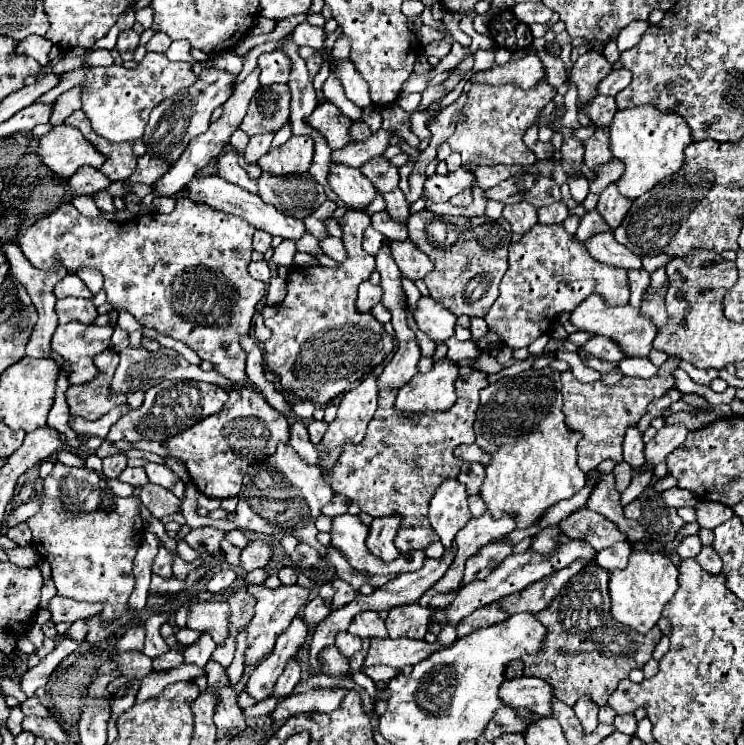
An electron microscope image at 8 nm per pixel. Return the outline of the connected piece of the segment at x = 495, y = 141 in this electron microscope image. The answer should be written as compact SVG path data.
M539 82L535 88L523 90L513 84L503 84L501 88L487 88L485 84L475 84L467 92L467 104L463 106L455 132L449 136L447 144L451 150L463 156L463 168L473 170L477 166L497 166L497 164L517 164L529 166L535 162L535 154L523 144L523 134L535 124L539 112L553 100L557 90Z

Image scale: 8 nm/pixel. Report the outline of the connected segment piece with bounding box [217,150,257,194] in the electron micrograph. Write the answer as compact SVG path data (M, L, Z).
M237 150L225 152L219 160L217 160L217 176L221 176L227 182L233 182L253 194L257 194L257 180L251 180L249 174L245 172L245 168L239 164L239 154Z

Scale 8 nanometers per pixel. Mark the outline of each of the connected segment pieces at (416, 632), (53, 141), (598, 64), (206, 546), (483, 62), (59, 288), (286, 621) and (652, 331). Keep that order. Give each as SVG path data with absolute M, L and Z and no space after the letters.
M409 604L409 606L395 606L389 610L389 616L385 620L389 638L423 638L427 634L431 610L421 604Z
M67 124L55 126L41 138L39 156L43 158L45 166L61 178L69 178L85 164L101 168L101 164L107 160L107 156L103 156L89 140L85 140L77 128Z
M589 50L587 54L579 56L579 60L571 68L571 82L577 86L581 104L589 104L597 96L597 84L611 70L613 66L603 58L603 54L595 50Z
M197 528L185 536L185 542L201 554L213 554L213 552L221 550L219 542L223 538L225 538L225 532L221 532L217 528Z
M495 43L491 50L478 49L474 53L475 64L471 74L492 68L495 65L495 51L497 49L498 46Z
M67 274L57 286L55 286L55 296L57 298L67 298L67 296L75 296L75 298L87 298L93 300L93 294L89 292L89 288L83 284L83 280L75 274Z
M249 584L249 590L253 592L253 596L257 598L255 604L255 616L247 628L247 650L245 650L245 668L257 666L275 646L275 640L281 632L285 632L285 628L291 624L291 620L297 616L299 608L309 600L311 590L295 584L295 586L279 586L277 590L271 590L267 586L257 586L257 584Z
M597 294L589 296L589 300L585 300L585 304L579 304L579 308L571 314L571 322L579 330L613 338L623 348L625 356L649 356L649 352L653 348L653 338L657 336L657 326L651 322L649 316L643 316L639 308L633 308L631 304L609 306Z

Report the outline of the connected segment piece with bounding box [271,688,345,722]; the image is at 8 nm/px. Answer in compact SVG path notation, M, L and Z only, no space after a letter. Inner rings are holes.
M307 690L293 694L277 704L273 710L275 722L285 722L287 718L301 714L301 712L331 712L341 702L345 690Z

